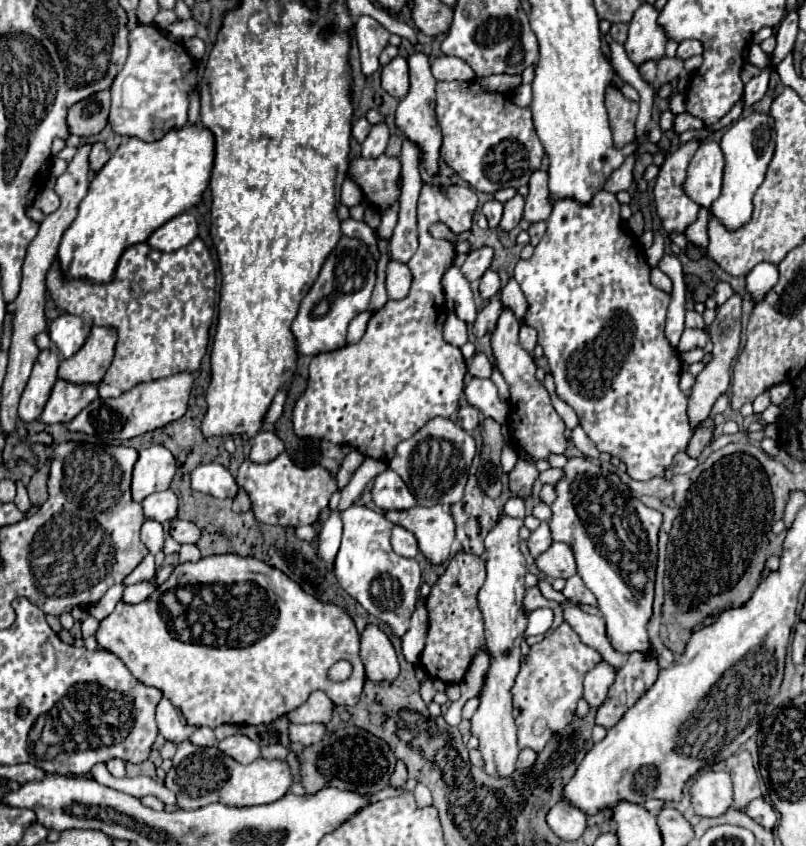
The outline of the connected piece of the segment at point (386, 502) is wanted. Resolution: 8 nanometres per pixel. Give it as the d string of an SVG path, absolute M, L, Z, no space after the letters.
M390 468L376 476L372 486L372 498L382 510L406 510L416 504L416 498L410 494L408 486Z

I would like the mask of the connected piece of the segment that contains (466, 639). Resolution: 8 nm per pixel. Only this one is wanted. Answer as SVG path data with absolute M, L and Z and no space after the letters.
M458 552L446 572L434 582L428 598L428 638L422 652L422 664L428 670L430 678L438 678L444 684L458 684L464 680L472 658L482 650L482 612L476 602L476 592L484 582L484 564L470 560L484 560L482 556Z

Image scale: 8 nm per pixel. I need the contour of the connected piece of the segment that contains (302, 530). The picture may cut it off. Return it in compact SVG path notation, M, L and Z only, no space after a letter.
M312 525L297 527L295 534L298 538L303 539L312 544L312 546L318 550L318 532Z

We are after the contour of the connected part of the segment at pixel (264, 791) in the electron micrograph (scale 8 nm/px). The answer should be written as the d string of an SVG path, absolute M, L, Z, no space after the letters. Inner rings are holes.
M182 742L172 758L174 764L172 770L166 774L164 784L170 788L176 798L178 806L182 810L192 810L192 808L202 808L212 802L220 802L226 806L258 806L258 804L270 804L278 798L282 798L294 778L290 774L290 768L282 760L264 760L258 758L252 764L238 764L230 756L222 754L218 748L200 748L194 746L192 742ZM206 764L206 782L202 776L202 768Z

